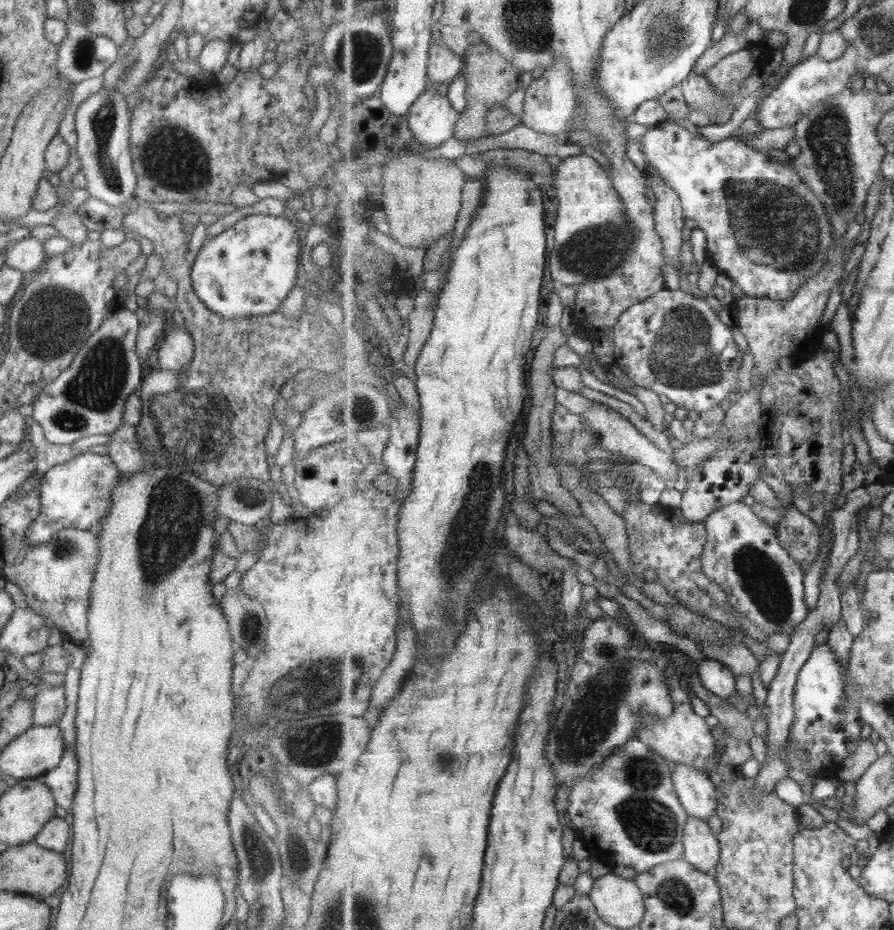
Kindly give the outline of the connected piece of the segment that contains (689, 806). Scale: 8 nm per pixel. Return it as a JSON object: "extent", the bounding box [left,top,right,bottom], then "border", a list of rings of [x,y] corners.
{"extent":[673,764,718,820],"border":[[[686,764],[673,766],[674,787],[686,811],[697,818],[709,820],[718,807],[718,787],[708,772]]]}

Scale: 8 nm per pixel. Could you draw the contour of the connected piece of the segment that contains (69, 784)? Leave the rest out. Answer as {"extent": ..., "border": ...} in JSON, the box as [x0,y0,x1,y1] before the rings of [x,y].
{"extent":[40,745,78,810],"border":[[[65,745],[58,765],[55,768],[50,768],[40,777],[50,790],[55,804],[64,810],[69,810],[73,802],[73,793],[77,786],[77,767],[78,762],[73,748],[71,745]]]}

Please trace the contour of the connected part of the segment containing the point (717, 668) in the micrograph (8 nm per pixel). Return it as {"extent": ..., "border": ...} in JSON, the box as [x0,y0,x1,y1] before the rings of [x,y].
{"extent":[697,659,737,700],"border":[[[703,659],[699,661],[697,671],[703,684],[717,696],[728,700],[731,695],[737,693],[736,674],[720,660]]]}

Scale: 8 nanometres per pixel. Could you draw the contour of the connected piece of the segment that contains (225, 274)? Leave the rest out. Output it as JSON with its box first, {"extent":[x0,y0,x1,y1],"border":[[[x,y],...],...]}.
{"extent":[190,214,305,320],"border":[[[252,214],[221,230],[217,236],[204,239],[190,267],[190,285],[196,297],[211,311],[225,320],[263,316],[277,311],[295,286],[297,265],[305,255],[299,255],[299,238],[295,226],[283,216]]]}

